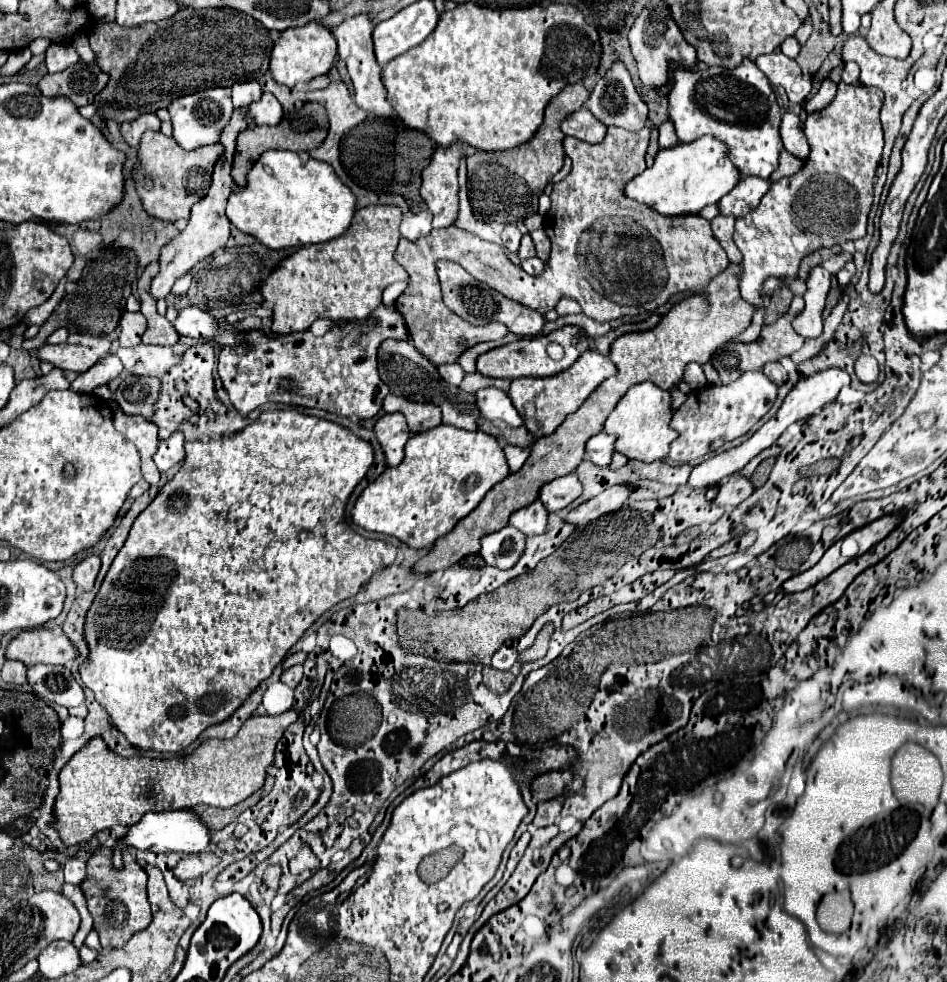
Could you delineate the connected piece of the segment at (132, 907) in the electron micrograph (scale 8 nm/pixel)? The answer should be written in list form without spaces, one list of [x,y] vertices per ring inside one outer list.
[[[100,848],[88,860],[88,878],[82,884],[82,892],[88,902],[88,910],[94,916],[96,930],[100,934],[100,944],[110,948],[122,948],[136,932],[144,930],[152,922],[150,902],[146,896],[148,874],[138,866],[132,852],[124,854],[124,868],[114,870],[110,866],[110,850]]]

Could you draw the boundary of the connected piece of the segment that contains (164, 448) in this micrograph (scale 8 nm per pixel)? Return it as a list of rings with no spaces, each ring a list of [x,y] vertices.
[[[172,434],[168,440],[162,440],[156,454],[152,456],[154,458],[154,464],[158,466],[160,472],[164,470],[170,470],[172,466],[180,464],[182,462],[182,434]]]

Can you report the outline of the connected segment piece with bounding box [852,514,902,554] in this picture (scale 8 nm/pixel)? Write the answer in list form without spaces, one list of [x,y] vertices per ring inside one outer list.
[[[892,514],[892,516],[882,516],[878,520],[874,520],[872,524],[852,532],[852,538],[858,542],[858,554],[864,554],[866,550],[870,550],[874,544],[878,544],[882,538],[886,538],[886,534],[890,534],[890,530],[902,520],[900,514]]]

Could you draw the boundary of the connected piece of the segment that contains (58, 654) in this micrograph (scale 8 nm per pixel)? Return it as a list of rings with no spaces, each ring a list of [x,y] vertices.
[[[48,628],[20,632],[6,648],[8,660],[20,660],[26,666],[34,664],[70,664],[78,658],[78,648],[62,632],[54,634]]]

